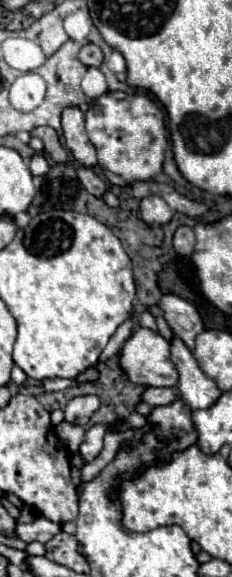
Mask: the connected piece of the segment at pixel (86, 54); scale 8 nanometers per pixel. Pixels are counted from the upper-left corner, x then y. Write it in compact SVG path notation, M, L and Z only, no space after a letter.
M93 43L83 45L81 51L79 51L79 61L85 67L99 67L103 63L103 51L101 51L101 47L97 47Z

